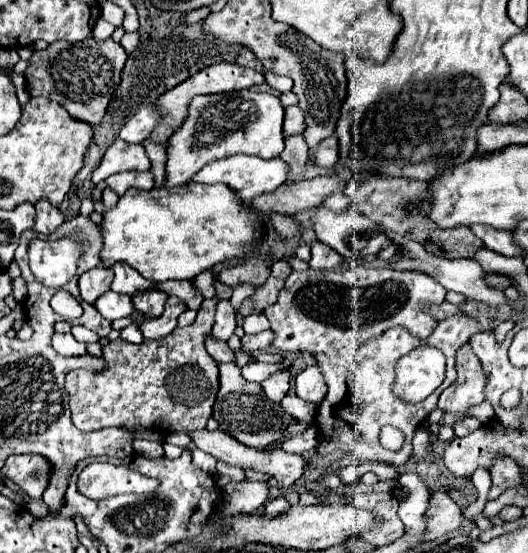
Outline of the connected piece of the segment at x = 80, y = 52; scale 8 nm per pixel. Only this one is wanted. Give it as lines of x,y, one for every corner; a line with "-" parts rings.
85,39
73,45
69,41
55,41
47,49
33,51
25,79
31,95
43,95
65,107
73,119
97,125
105,115
113,89
117,89
117,81
121,81
125,59
125,49
113,39

